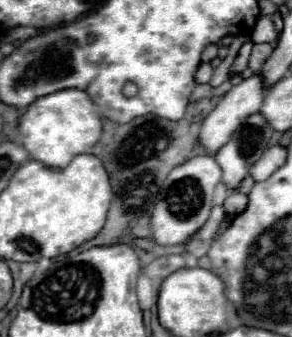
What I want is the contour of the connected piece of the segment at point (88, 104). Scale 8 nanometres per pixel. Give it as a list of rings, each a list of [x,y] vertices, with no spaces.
[[[63,89],[45,97],[39,97],[27,107],[19,119],[19,143],[27,147],[31,159],[41,161],[47,167],[67,167],[75,155],[89,153],[89,149],[101,137],[101,115],[91,97],[81,89]]]

